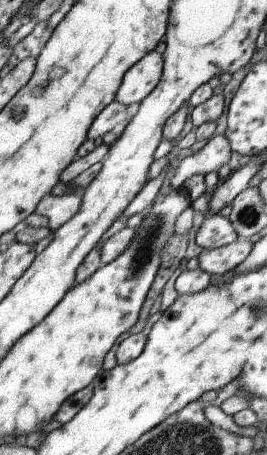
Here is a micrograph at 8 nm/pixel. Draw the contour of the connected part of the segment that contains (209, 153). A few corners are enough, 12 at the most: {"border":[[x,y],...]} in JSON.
{"border":[[224,135],[210,138],[196,153],[179,160],[170,179],[178,190],[194,175],[216,173],[228,163]]}

